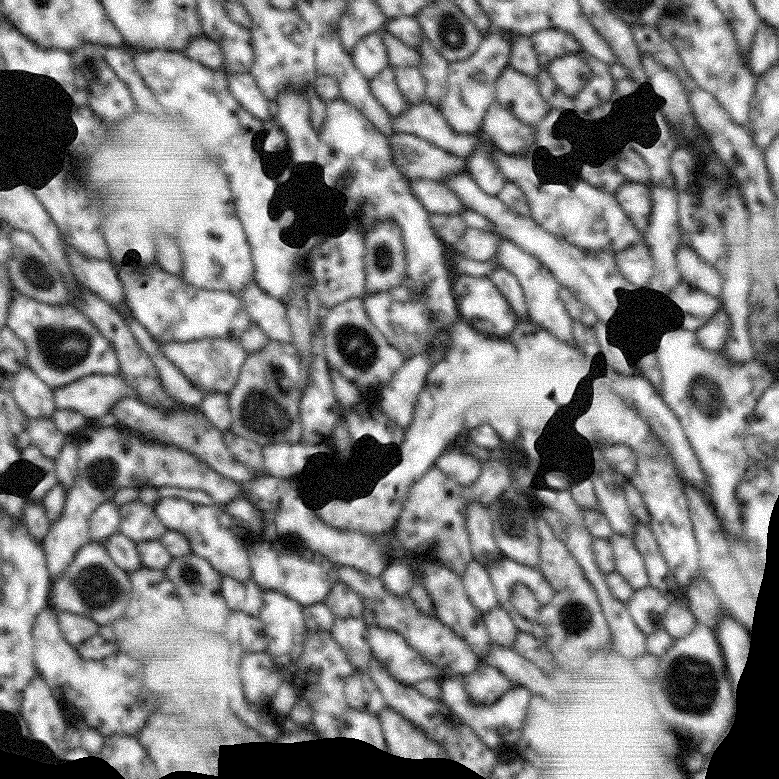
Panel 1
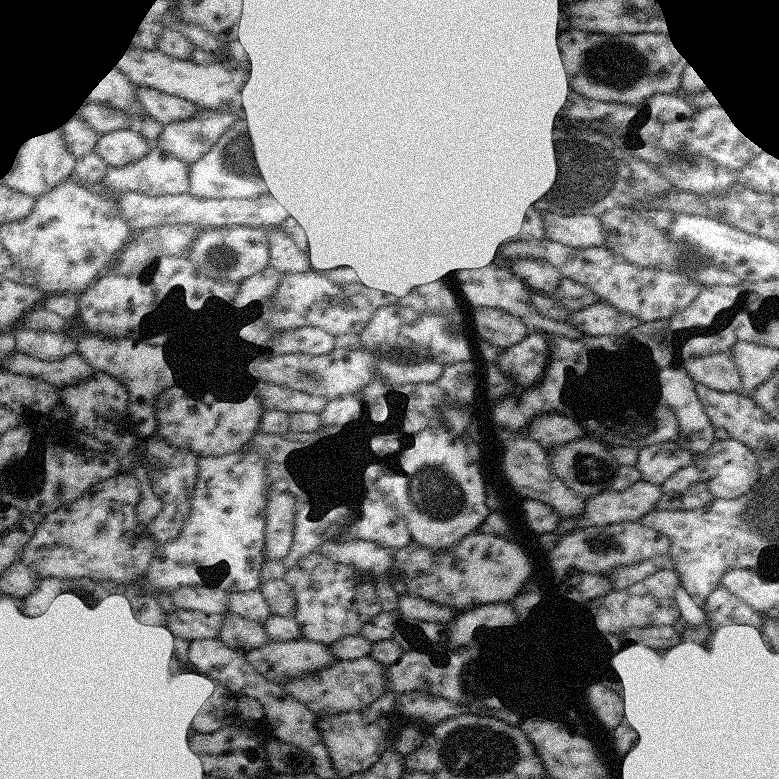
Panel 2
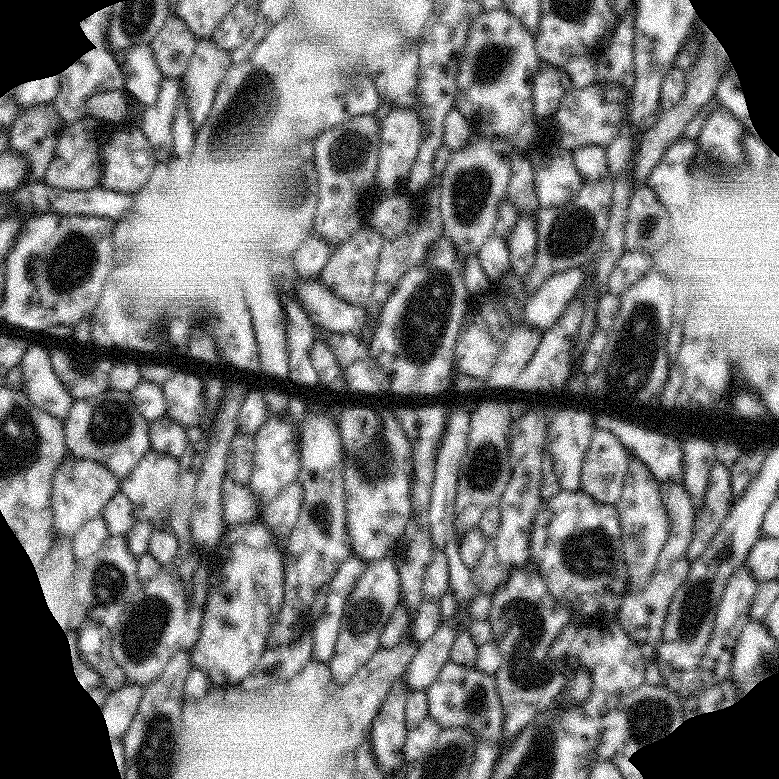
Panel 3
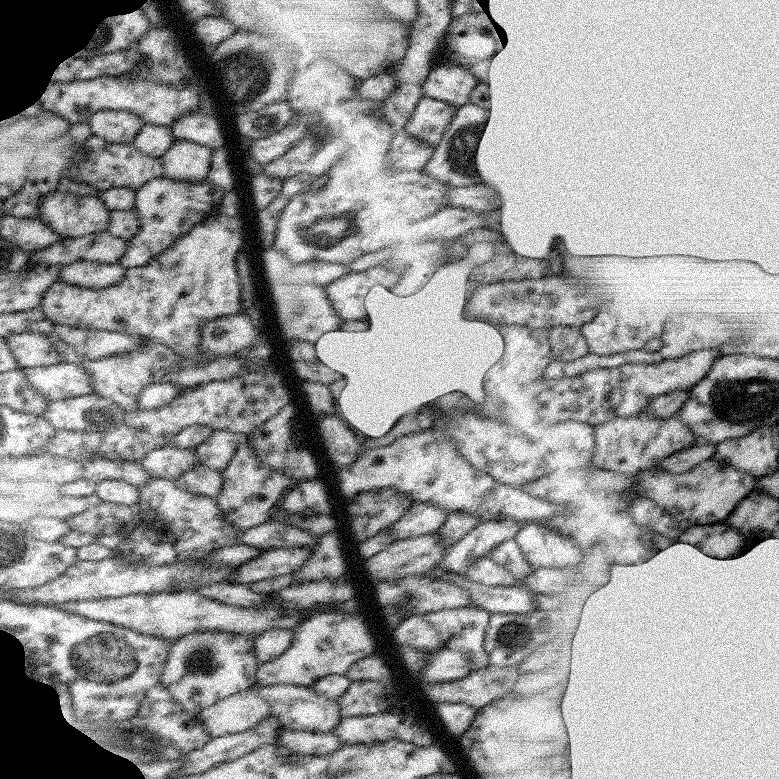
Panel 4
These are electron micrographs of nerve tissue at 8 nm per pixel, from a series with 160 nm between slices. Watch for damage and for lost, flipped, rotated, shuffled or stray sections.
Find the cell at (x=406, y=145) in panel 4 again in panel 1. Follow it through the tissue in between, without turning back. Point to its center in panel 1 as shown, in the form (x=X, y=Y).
(x=188, y=429)

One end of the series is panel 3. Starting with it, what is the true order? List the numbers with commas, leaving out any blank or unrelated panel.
3, 4, 1, 2

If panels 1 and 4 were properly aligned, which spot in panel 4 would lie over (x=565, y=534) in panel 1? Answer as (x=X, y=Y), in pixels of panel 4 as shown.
(x=60, y=462)

